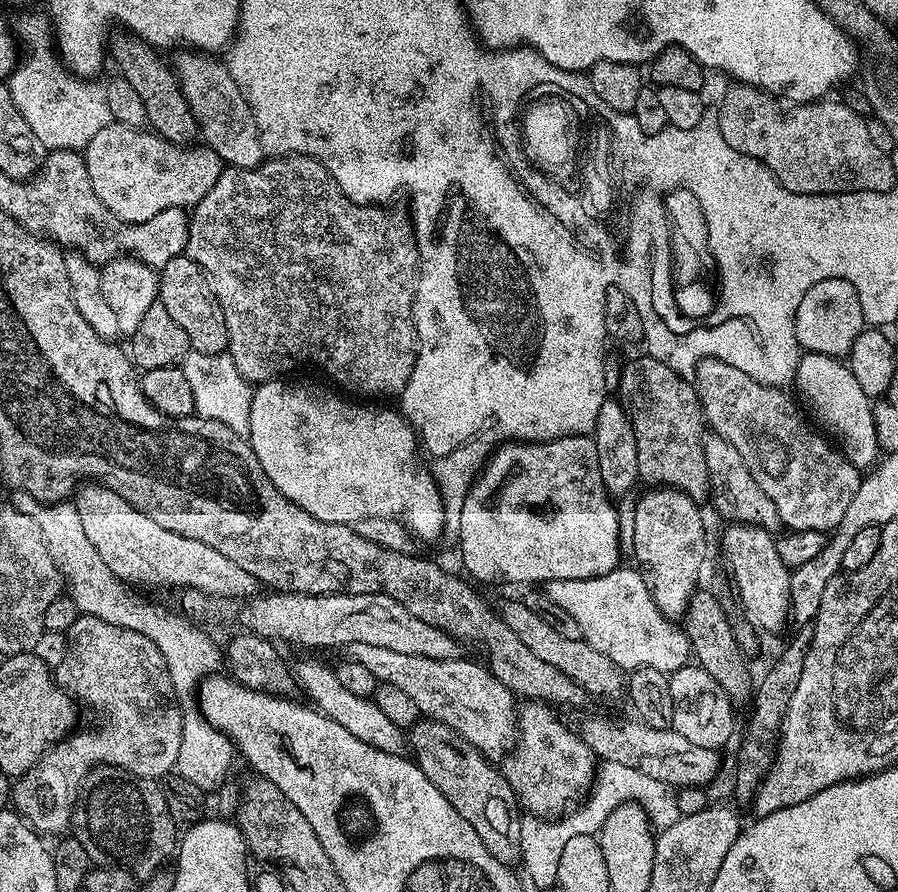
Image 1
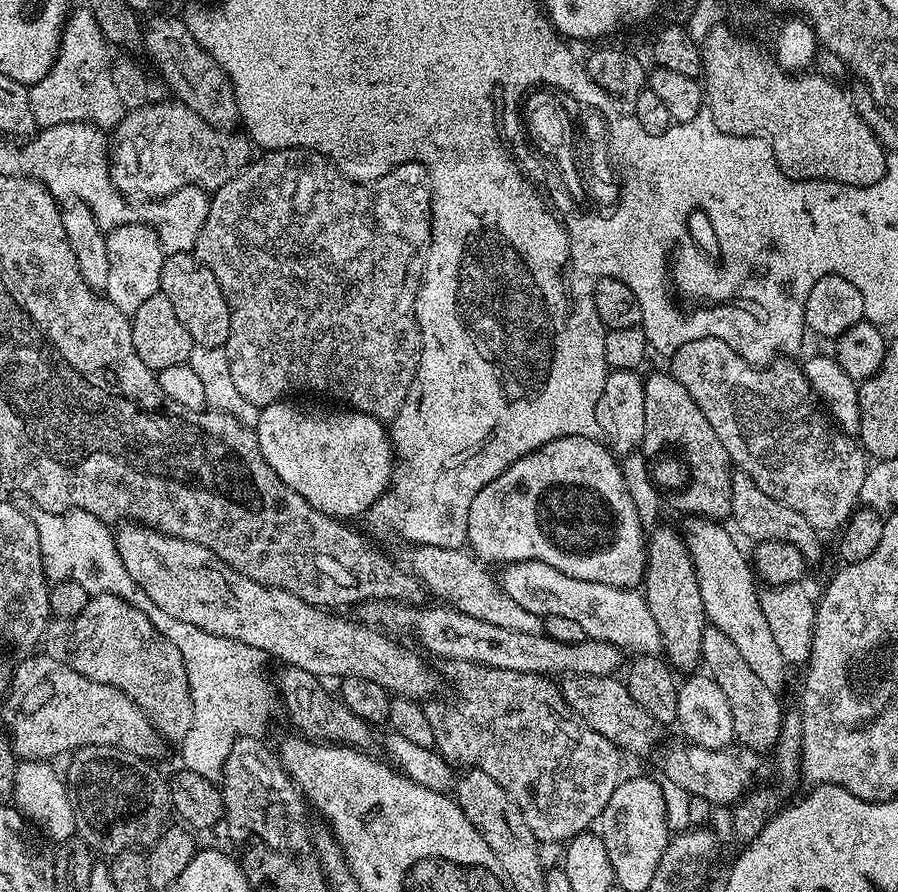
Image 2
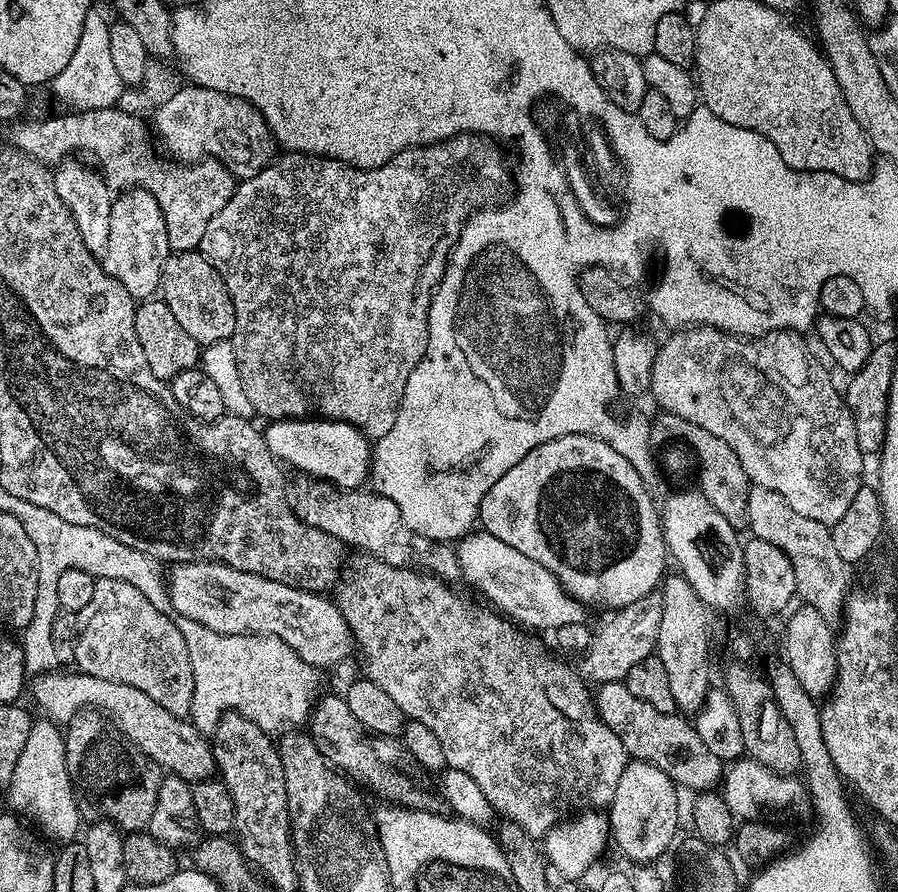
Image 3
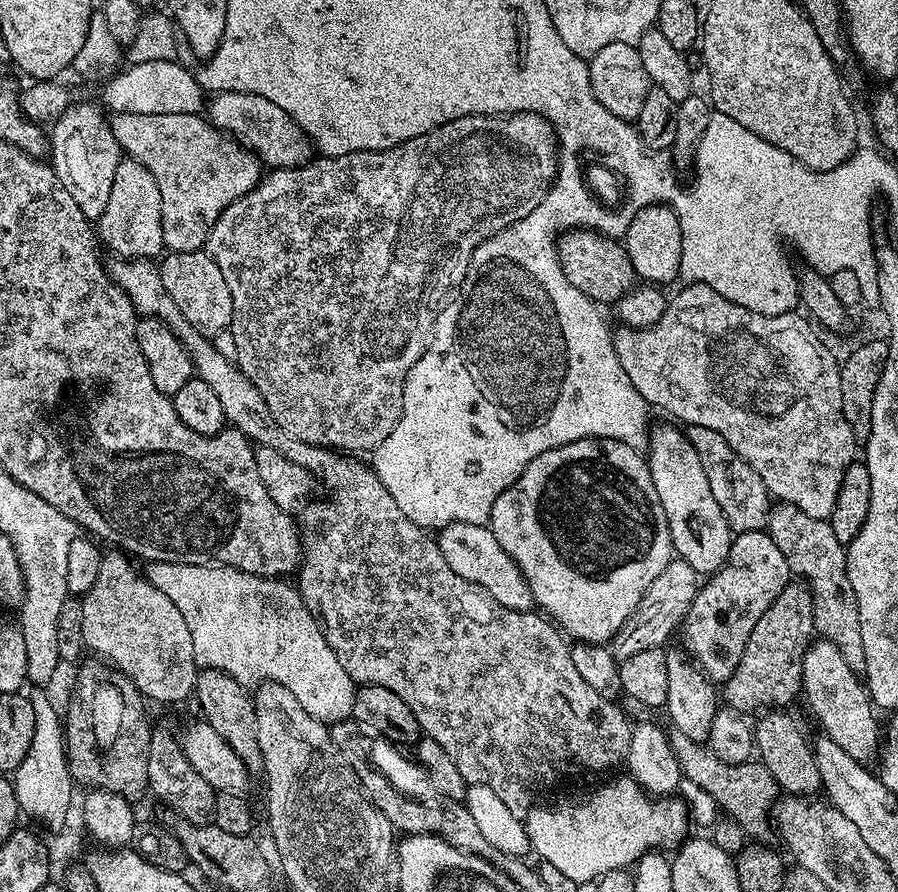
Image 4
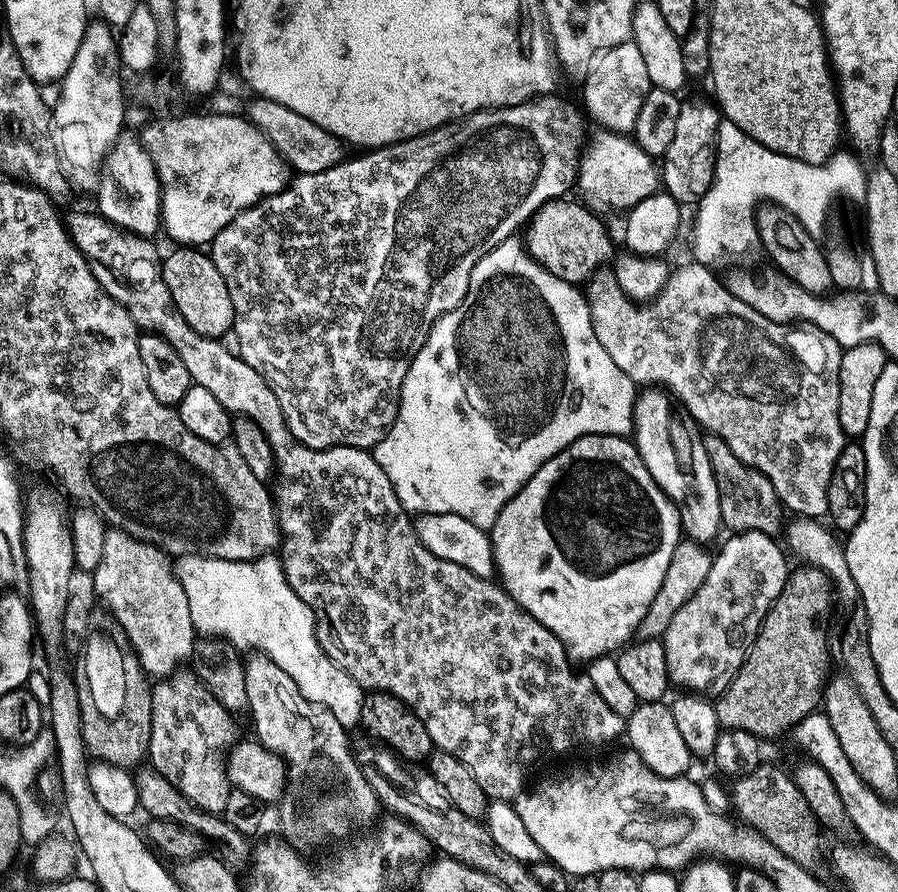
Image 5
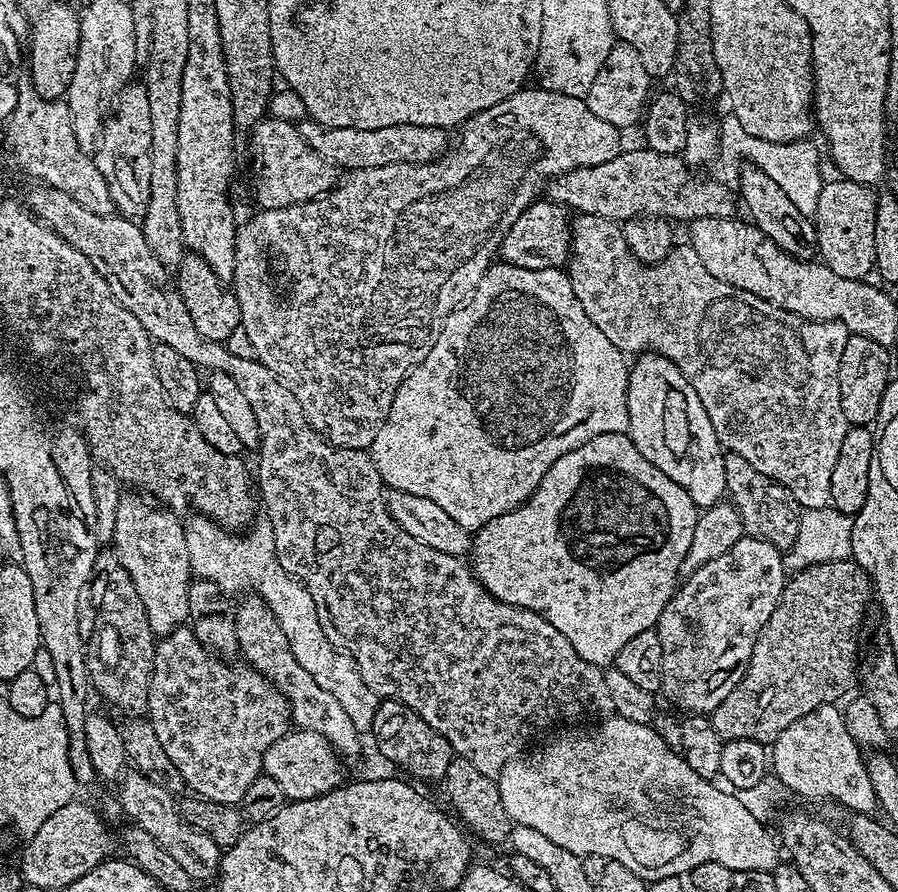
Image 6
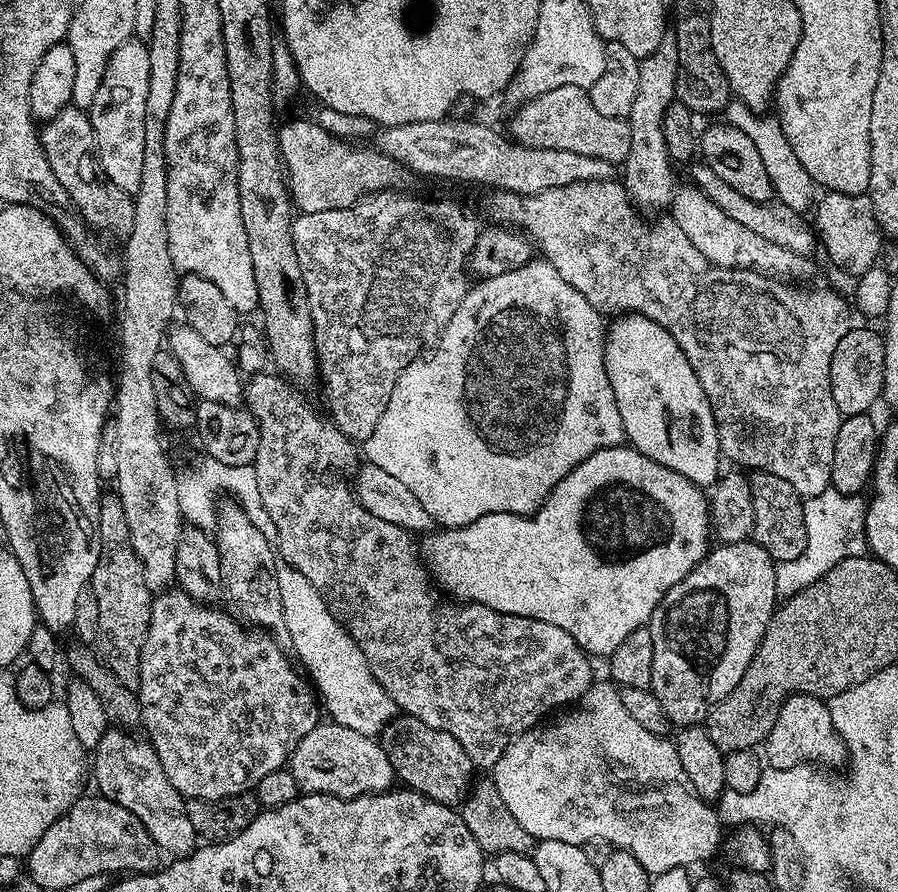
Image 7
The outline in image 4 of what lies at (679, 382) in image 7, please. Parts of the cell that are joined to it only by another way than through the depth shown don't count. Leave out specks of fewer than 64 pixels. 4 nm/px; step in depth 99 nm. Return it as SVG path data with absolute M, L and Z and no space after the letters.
M667 423L651 429L647 446L646 459L654 490L658 490L658 498L666 514L673 553L694 566L696 572L711 574L726 562L734 533L726 518L722 518L722 509L718 507L714 494L710 494L706 470L702 470L702 462L698 462L698 454L692 449L692 443L675 423Z

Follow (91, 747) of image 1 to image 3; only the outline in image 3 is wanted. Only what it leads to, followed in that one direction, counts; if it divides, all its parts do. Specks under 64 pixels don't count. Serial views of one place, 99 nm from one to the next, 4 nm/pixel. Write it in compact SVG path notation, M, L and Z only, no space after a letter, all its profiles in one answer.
M118 578L97 579L90 602L78 614L75 667L94 678L106 678L110 682L134 686L134 690L150 694L158 706L166 706L170 714L187 717L192 711L194 694L190 654L186 650L186 638L182 638L179 623L167 611L164 613L164 610L152 604L150 598L146 598L146 594L142 594L142 590L130 582L122 582Z

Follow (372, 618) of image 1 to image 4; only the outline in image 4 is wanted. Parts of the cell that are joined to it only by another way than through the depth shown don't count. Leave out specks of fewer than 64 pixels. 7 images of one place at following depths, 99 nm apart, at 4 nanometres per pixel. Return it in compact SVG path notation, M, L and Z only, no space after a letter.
M679 558L672 559L666 566L666 570L662 570L662 574L658 574L658 578L650 582L650 590L646 590L642 602L638 602L634 614L630 614L630 618L626 618L618 634L612 636L610 647L617 661L631 658L633 654L638 654L641 650L664 648L667 640L675 632L677 635L684 616L690 610L696 593L701 587L702 576L694 570L694 566L690 566L685 560Z

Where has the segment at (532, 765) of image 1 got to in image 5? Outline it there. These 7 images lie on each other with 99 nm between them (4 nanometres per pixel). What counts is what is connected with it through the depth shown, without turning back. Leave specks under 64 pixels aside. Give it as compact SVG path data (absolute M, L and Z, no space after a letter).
M95 211L92 212L70 213L69 216L66 216L66 227L69 237L76 244L76 249L87 258L88 263L92 266L94 278L98 278L98 282L106 290L106 294L110 294L118 303L127 308L137 329L153 336L161 336L166 342L170 342L170 346L174 346L178 358L182 358L182 362L186 362L186 370L190 370L192 383L210 390L210 394L214 394L214 398L218 398L218 402L222 402L222 406L227 412L258 422L262 434L266 434L276 459L274 503L276 519L280 522L281 539L278 545L278 555L284 566L286 582L292 587L294 594L298 594L298 598L302 598L302 602L306 602L306 606L310 606L315 612L318 642L324 653L339 668L346 670L346 674L350 674L350 678L354 678L354 682L358 682L361 688L374 692L388 692L394 698L401 700L407 708L411 708L413 714L422 722L422 726L426 726L426 734L430 734L433 745L441 752L454 754L454 758L458 758L458 762L465 764L470 770L470 774L474 774L474 778L478 778L478 786L482 786L489 801L515 801L516 797L526 788L524 771L547 748L552 752L568 752L571 748L578 747L579 744L608 744L611 740L625 735L625 717L614 714L614 710L610 710L610 706L606 706L606 702L602 702L598 690L594 690L594 682L590 682L587 674L580 673L579 676L578 673L572 672L574 664L568 659L562 642L558 642L558 638L554 634L550 634L550 630L546 630L546 626L542 626L542 622L538 622L522 606L518 606L518 602L514 602L514 598L508 595L499 583L483 576L470 574L470 570L466 570L454 562L446 562L446 558L438 558L434 554L430 554L430 550L426 550L426 546L422 546L416 533L413 517L404 509L402 502L398 502L398 494L394 494L394 486L390 486L390 478L386 478L382 466L378 466L375 455L371 451L362 448L319 449L298 442L288 429L288 422L276 397L276 391L265 380L264 373L254 370L254 366L247 364L236 352L226 350L226 346L219 339L198 334L198 330L194 330L190 326L190 322L186 322L186 318L182 318L182 314L174 306L174 298L170 298L170 290L164 281L162 256L161 253L156 253L156 248L152 245L153 241L146 236L136 236L135 233L128 232L127 229L105 220Z

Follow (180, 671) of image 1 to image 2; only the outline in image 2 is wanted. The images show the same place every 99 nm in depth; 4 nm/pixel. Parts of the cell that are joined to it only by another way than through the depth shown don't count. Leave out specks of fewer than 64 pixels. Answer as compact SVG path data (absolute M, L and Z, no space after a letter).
M16 496L14 503L30 522L34 522L34 530L38 530L42 566L49 581L78 582L89 597L121 596L142 610L157 630L178 646L178 654L182 654L186 666L190 698L194 702L194 722L186 738L178 744L180 760L184 763L181 765L187 771L202 774L202 778L219 781L232 741L238 736L259 737L260 731L271 722L272 715L278 712L278 693L270 672L268 676L264 669L264 652L237 640L206 634L206 630L198 630L198 626L190 622L178 622L178 618L170 618L166 610L154 606L146 590L142 590L142 586L130 578L126 566L122 566L113 529L105 521L94 518L94 514L82 510L47 512L24 496Z

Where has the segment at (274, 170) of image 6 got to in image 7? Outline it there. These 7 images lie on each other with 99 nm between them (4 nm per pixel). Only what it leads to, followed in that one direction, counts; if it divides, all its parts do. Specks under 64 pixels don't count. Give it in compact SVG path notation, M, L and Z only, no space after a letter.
M312 120L281 123L278 135L290 199L300 212L349 208L375 192L403 189L404 179L410 176L407 168L384 152L372 146L359 148L356 144L347 144Z

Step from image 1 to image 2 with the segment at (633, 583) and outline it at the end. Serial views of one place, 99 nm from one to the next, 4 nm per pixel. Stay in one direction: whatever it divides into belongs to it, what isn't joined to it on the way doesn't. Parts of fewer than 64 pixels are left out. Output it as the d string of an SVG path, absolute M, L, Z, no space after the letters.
M514 560L503 565L502 571L504 573L498 576L502 590L506 590L506 594L510 594L510 598L525 610L530 610L530 614L541 618L571 618L582 626L587 639L613 644L628 654L654 656L662 649L658 622L654 622L650 606L636 588L619 588L570 578L570 574L562 574L562 570L554 570L554 566L546 566L546 562L537 560Z

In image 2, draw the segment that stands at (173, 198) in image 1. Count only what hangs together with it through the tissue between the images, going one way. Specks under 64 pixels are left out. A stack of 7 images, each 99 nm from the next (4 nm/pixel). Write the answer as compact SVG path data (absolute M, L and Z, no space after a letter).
M167 98L161 104L149 102L141 108L125 111L120 124L110 136L110 171L112 185L125 198L141 196L147 202L155 202L161 196L174 194L188 184L196 184L205 190L215 190L230 182L242 169L247 168L254 156L254 145L247 135L236 130L225 130L210 126L190 106L175 98Z

